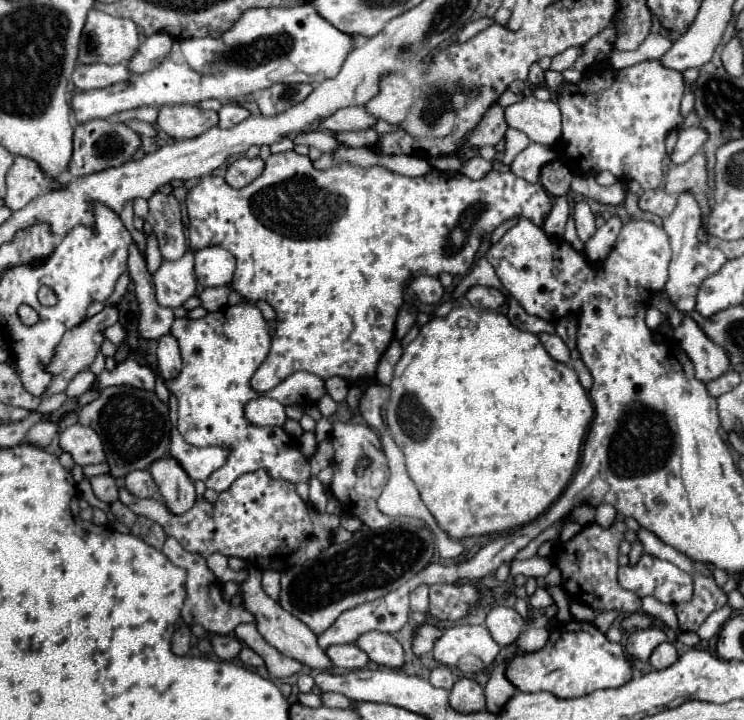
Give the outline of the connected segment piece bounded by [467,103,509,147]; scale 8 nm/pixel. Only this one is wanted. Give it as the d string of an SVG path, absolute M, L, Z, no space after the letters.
M493 105L489 109L489 113L485 113L485 117L481 119L481 123L477 125L477 129L473 133L469 133L467 141L469 145L477 145L477 147L483 147L483 145L497 145L503 137L505 137L505 131L509 129L507 121L505 121L505 113L503 113L503 107L501 105Z

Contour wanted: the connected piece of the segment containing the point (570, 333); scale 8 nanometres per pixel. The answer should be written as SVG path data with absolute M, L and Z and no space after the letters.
M567 315L563 319L559 319L557 323L557 335L565 341L565 345L569 349L575 349L575 335L577 335L577 317L575 315Z

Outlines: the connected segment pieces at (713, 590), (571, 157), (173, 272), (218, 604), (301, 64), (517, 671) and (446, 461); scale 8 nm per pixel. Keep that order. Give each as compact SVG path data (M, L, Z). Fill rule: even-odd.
M693 573L693 597L691 601L675 605L677 621L681 631L697 631L701 623L717 609L721 609L727 603L725 591L715 583L715 579L709 575Z
M645 61L645 63L637 63L633 67L627 67L627 69L621 69L621 71L613 71L609 67L599 67L591 73L585 75L585 79L579 83L579 85L569 85L569 83L563 83L561 89L559 89L559 109L563 113L563 145L565 145L565 151L563 151L563 157L567 161L567 165L571 165L577 173L597 173L597 171L611 171L619 181L629 181L629 179L635 179L637 183L641 183L641 187L647 191L647 189L655 189L661 185L663 181L663 159L667 157L667 151L665 151L665 139L671 131L675 129L681 129L683 125L683 115L679 111L681 107L681 97L685 93L685 83L683 83L683 75L673 71L673 69L661 69L661 63L659 61Z
M185 253L177 261L163 261L153 275L155 295L161 307L181 307L197 293L197 279L193 273L193 253Z
M167 537L165 541L165 547L163 547L163 555L177 567L183 567L187 569L187 597L185 597L185 605L183 605L183 611L181 611L181 617L187 625L203 625L205 631L209 633L219 633L219 635L229 635L237 625L241 623L253 623L255 617L251 611L247 611L243 605L237 605L233 607L231 611L231 603L227 603L223 599L223 593L221 586L217 585L217 579L213 575L213 571L207 567L205 559L199 555L199 553L189 553L185 551L177 539L173 537Z
M311 3L287 9L249 9L221 37L175 41L169 57L149 73L133 75L121 85L75 93L71 109L77 123L107 119L115 113L145 105L185 105L205 99L241 99L275 83L317 85L339 73L345 57L353 49L353 37L323 19Z
M569 621L553 627L543 649L533 653L517 653L507 661L505 677L523 693L547 691L559 699L589 695L597 689L621 687L633 675L631 663L619 643L611 643L593 623Z
M453 307L447 317L431 319L427 325L423 325L419 329L417 339L403 349L401 359L395 365L395 375L389 389L391 389L391 403L387 407L387 427L393 435L393 441L403 441L401 451L405 453L405 465L411 481L419 489L423 503L435 517L437 525L453 539L501 533L537 519L563 493L569 479L573 477L573 471L580 459L583 437L593 419L593 405L585 389L581 387L577 373L569 365L553 361L537 335L513 327L503 313L489 309Z

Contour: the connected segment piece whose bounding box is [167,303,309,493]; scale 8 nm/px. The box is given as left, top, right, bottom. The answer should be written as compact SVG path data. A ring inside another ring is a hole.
M239 303L235 307L225 307L223 311L209 313L203 319L177 319L173 323L171 333L177 337L179 347L181 347L181 357L183 357L183 369L179 377L167 383L169 391L175 393L179 399L179 421L177 421L179 433L189 445L195 445L195 447L217 445L217 447L225 447L231 451L226 463L209 475L209 479L205 481L207 489L223 493L233 485L237 477L257 471L257 469L265 469L273 479L281 479L293 485L301 481L307 483L309 459L301 453L297 441L295 442L283 427L259 427L259 425L251 425L245 419L243 409L247 401L257 397L257 391L253 391L251 387L251 377L259 369L259 365L265 361L271 347L271 335L267 331L267 321L263 319L261 311L251 303Z

